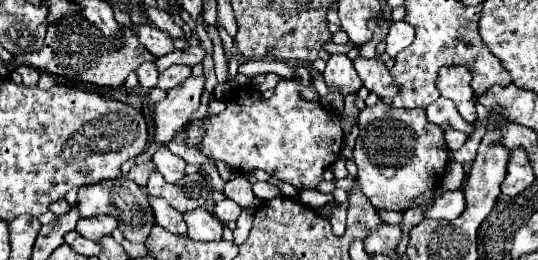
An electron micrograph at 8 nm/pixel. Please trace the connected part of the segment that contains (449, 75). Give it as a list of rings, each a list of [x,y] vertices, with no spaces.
[[[447,66],[439,70],[437,88],[443,98],[455,102],[455,108],[459,110],[465,122],[475,122],[477,120],[475,94],[469,82],[471,82],[471,72],[465,66]]]

